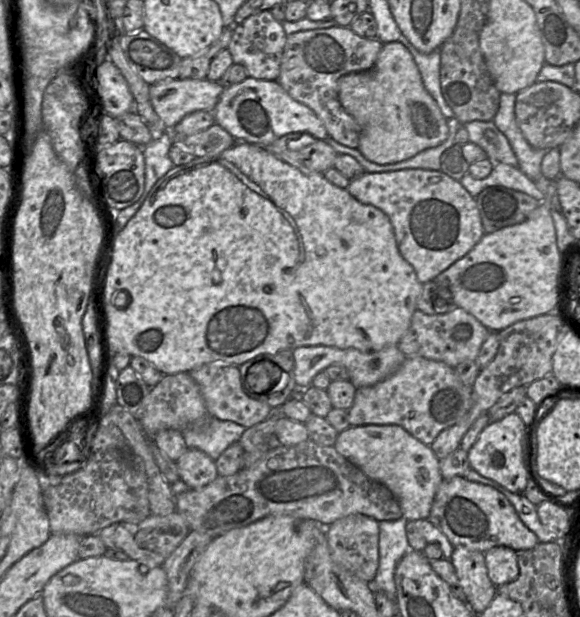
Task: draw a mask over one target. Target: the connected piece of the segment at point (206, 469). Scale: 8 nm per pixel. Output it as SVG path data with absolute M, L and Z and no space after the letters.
M198 449L187 451L176 461L180 479L190 488L201 488L218 476L216 463L205 452Z

